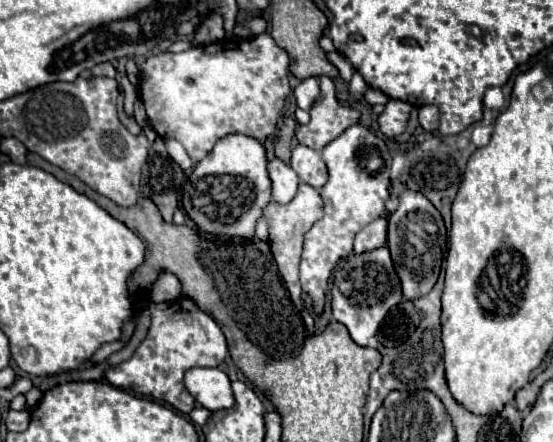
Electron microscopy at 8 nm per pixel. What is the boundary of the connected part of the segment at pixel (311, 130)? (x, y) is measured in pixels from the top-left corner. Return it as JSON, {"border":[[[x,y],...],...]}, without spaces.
{"border":[[[319,77],[319,83],[323,99],[311,107],[311,121],[297,129],[297,141],[315,151],[321,151],[329,141],[359,121],[357,109],[339,105],[335,97],[335,81],[331,77]]]}

